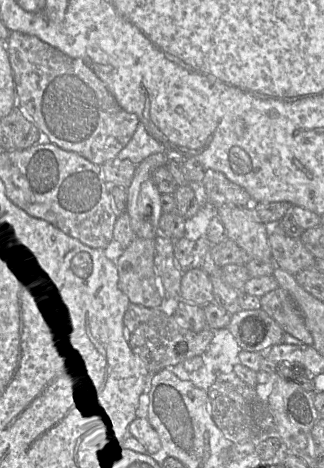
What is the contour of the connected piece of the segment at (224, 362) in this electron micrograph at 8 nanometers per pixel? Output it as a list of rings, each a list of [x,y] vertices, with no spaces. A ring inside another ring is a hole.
[[[228,328],[213,331],[213,339],[208,349],[201,355],[203,365],[194,372],[171,370],[182,380],[191,381],[196,387],[207,391],[216,382],[220,373],[232,373],[239,361],[242,349]]]

